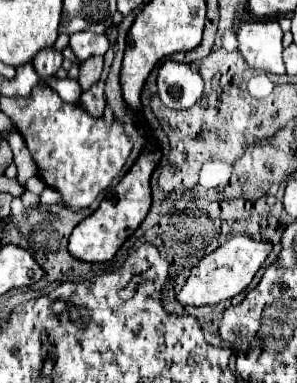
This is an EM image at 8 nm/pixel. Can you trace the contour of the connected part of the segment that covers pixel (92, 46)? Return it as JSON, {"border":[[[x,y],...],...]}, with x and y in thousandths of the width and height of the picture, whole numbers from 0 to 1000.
{"border":[[[286,84],[246,89],[232,120],[259,146],[259,167],[279,167],[306,146],[347,146],[367,131],[367,110],[354,89],[333,89],[333,94],[286,89]]]}

